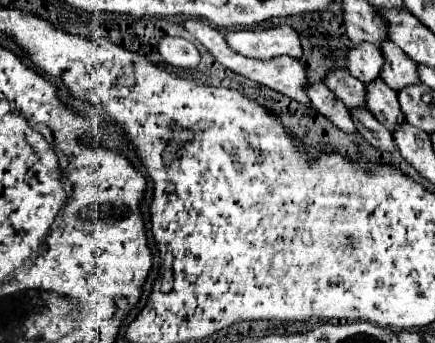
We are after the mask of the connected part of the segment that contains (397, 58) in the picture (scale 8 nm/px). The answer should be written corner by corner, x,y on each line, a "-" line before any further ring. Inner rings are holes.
383,41
381,51
385,55
385,67
381,77
393,91
401,91
403,87
419,83
417,63
411,63
411,59
407,59
407,55
403,55
403,51
395,47
395,43

